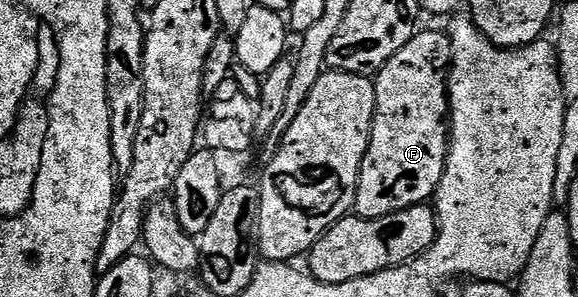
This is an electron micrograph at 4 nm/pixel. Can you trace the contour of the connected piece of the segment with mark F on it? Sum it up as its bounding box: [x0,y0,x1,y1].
[355,29,453,219]

